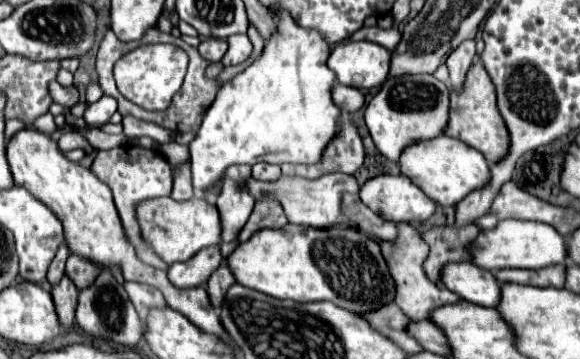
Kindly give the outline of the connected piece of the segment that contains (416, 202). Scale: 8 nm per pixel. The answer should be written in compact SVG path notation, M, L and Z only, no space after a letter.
M378 175L374 179L368 179L360 187L358 195L364 201L364 205L368 205L368 209L372 209L380 217L394 221L394 223L424 221L424 219L430 219L432 213L436 211L436 203L420 187L416 187L410 179L406 179L404 175Z

